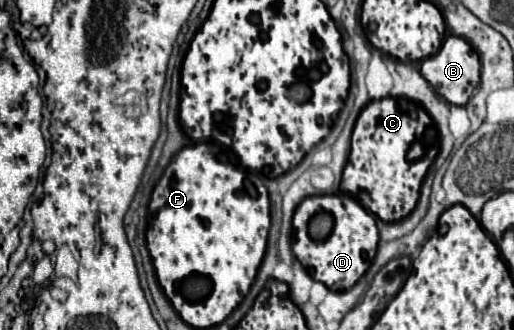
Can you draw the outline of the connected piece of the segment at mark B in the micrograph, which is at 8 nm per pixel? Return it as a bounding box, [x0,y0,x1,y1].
[420,36,480,106]

